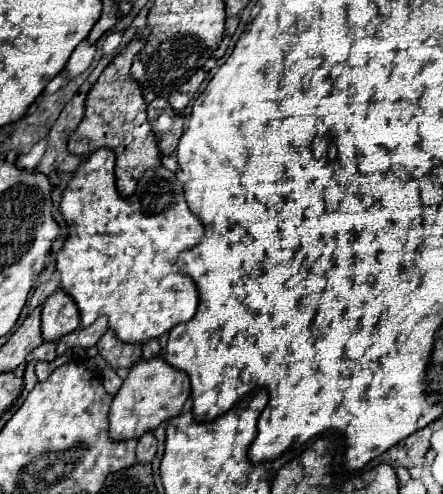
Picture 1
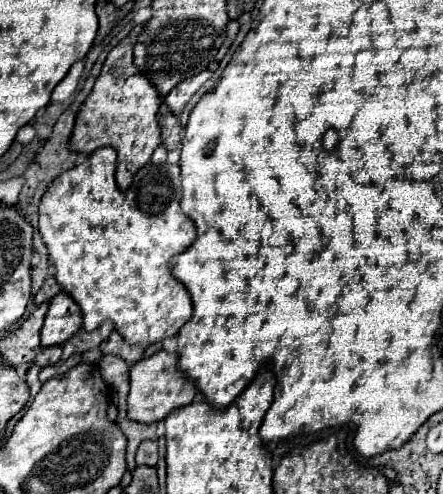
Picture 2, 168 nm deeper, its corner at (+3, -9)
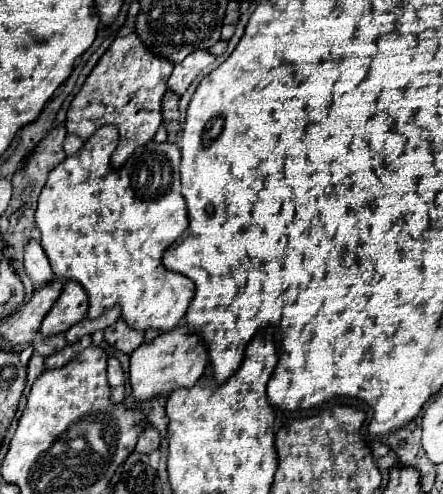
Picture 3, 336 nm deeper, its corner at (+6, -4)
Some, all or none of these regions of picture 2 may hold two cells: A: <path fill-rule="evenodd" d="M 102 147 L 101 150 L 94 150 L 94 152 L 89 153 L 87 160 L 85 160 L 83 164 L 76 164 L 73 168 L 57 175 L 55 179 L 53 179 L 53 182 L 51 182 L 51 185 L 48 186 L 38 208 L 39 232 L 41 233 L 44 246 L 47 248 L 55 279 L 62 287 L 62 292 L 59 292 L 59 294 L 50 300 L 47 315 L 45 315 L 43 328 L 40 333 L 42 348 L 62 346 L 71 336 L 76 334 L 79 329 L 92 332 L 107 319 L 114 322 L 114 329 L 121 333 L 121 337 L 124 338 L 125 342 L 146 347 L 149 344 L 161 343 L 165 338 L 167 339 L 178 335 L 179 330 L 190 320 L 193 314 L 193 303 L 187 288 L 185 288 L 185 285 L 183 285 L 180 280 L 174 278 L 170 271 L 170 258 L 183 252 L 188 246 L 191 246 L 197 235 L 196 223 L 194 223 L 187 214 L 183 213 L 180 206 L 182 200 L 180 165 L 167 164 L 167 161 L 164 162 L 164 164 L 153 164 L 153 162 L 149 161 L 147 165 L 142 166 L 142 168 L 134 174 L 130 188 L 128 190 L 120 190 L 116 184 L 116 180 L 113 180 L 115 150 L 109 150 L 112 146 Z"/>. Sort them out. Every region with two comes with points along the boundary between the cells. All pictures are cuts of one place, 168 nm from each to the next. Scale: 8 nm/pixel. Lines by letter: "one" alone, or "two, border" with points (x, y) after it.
A: two, border (62, 291), (79, 306), (82, 316), (82, 328)

